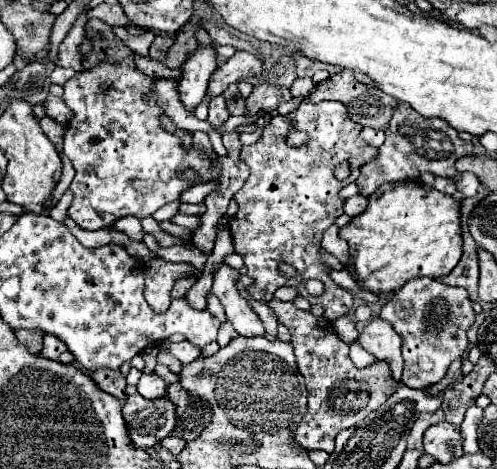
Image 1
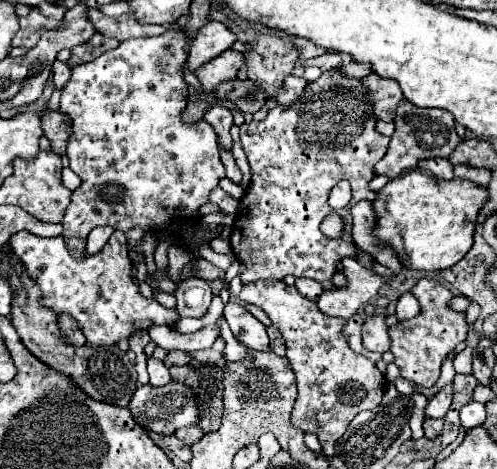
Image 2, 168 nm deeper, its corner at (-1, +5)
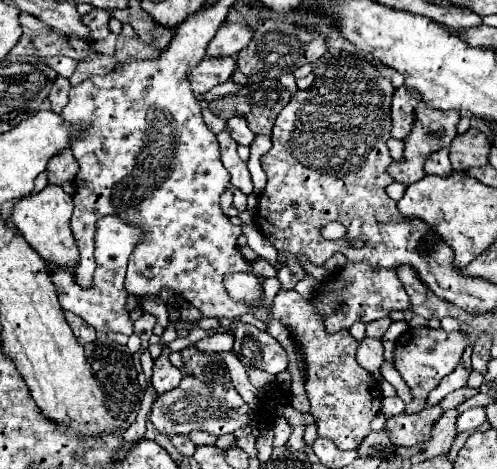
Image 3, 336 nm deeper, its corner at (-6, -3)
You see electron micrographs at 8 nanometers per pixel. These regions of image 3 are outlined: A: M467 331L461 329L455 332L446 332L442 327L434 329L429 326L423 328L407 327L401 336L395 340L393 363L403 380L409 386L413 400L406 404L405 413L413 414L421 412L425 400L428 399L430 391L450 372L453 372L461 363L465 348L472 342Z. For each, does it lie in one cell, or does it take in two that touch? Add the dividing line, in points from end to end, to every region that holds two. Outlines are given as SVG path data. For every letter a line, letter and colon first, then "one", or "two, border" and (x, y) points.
A: one

